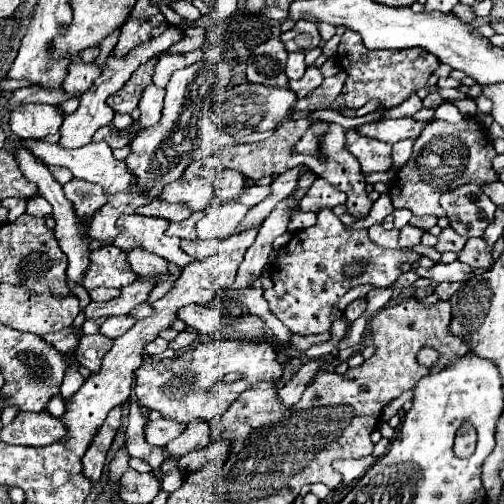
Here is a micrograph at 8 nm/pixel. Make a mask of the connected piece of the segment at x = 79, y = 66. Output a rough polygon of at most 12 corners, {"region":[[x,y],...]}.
{"region":[[71,63],[63,89],[81,95],[101,71],[95,63]]}

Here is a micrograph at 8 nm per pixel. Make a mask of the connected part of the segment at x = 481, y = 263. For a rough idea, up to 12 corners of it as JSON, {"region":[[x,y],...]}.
{"region":[[469,239],[457,259],[473,269],[493,263],[483,239]]}

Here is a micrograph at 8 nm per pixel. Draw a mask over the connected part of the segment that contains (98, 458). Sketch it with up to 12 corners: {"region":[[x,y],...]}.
{"region":[[113,409],[83,457],[83,475],[101,481],[107,451],[121,425]]}

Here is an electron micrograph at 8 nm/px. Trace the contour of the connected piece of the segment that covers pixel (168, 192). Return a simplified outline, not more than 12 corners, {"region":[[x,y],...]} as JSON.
{"region":[[217,155],[193,161],[159,199],[201,211],[215,199]]}

